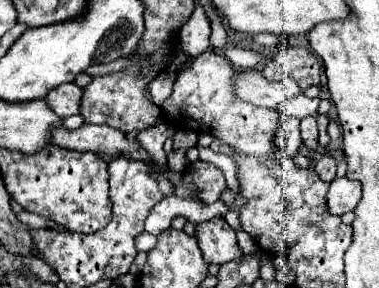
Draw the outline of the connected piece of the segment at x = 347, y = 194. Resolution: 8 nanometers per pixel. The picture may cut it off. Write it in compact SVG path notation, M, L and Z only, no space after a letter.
M336 177L330 183L330 191L328 191L328 209L334 215L344 215L348 211L352 211L362 195L362 183L354 181L354 179L346 179L346 177Z

